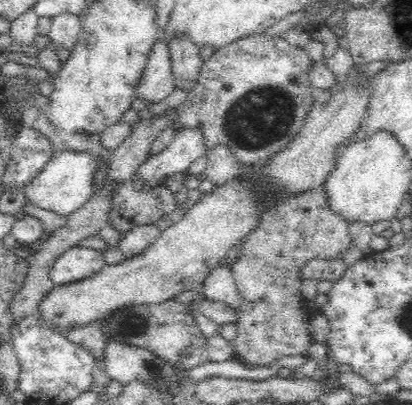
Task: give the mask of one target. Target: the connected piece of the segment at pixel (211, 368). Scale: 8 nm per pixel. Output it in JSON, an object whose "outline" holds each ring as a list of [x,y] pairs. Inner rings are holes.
{"outline":[[[238,360],[210,361],[188,370],[187,376],[198,382],[206,377],[225,377],[227,379],[265,380],[275,374],[272,367],[247,367]]]}

